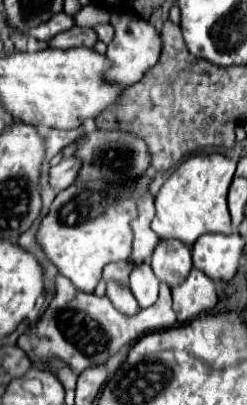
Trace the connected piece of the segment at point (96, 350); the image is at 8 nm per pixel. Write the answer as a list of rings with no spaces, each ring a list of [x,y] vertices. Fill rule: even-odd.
[[[63,276],[55,278],[57,292],[53,300],[49,302],[47,310],[39,316],[39,320],[29,326],[25,334],[19,336],[17,344],[23,348],[25,354],[29,354],[31,362],[39,368],[45,370],[45,362],[53,356],[65,360],[77,374],[81,374],[87,366],[97,364],[97,362],[107,362],[109,356],[117,354],[125,344],[141,338],[143,334],[151,330],[161,330],[161,328],[171,328],[177,324],[177,316],[173,312],[171,304],[171,288],[161,282],[159,286],[159,300],[141,310],[135,316],[127,316],[119,312],[107,296],[99,298],[95,294],[83,294],[71,286],[71,282]]]

